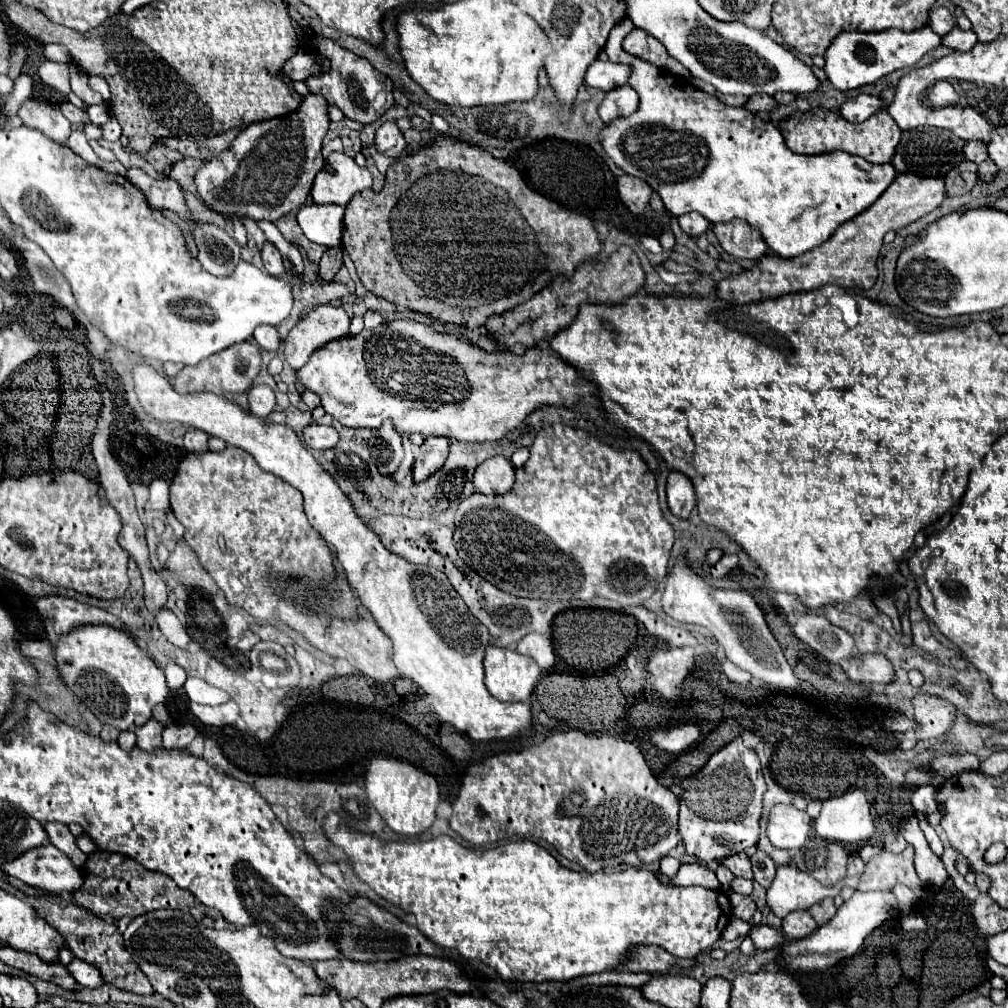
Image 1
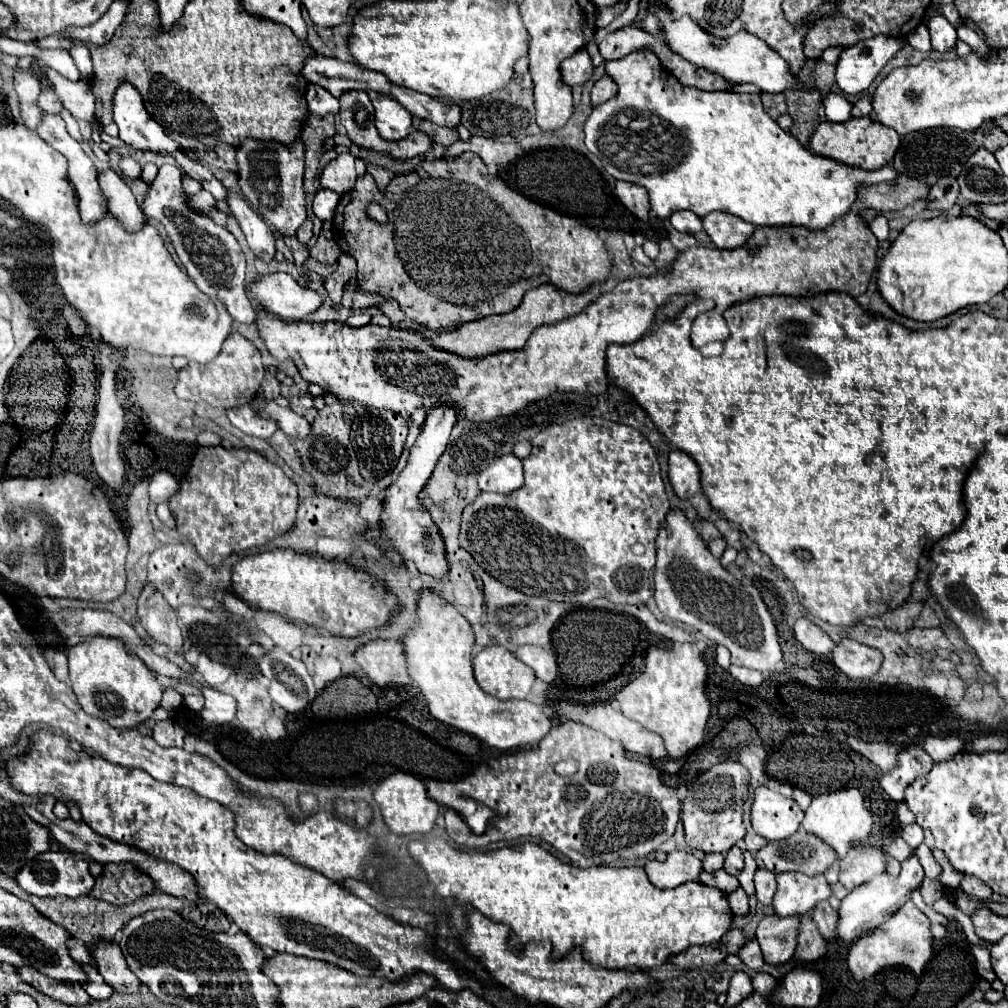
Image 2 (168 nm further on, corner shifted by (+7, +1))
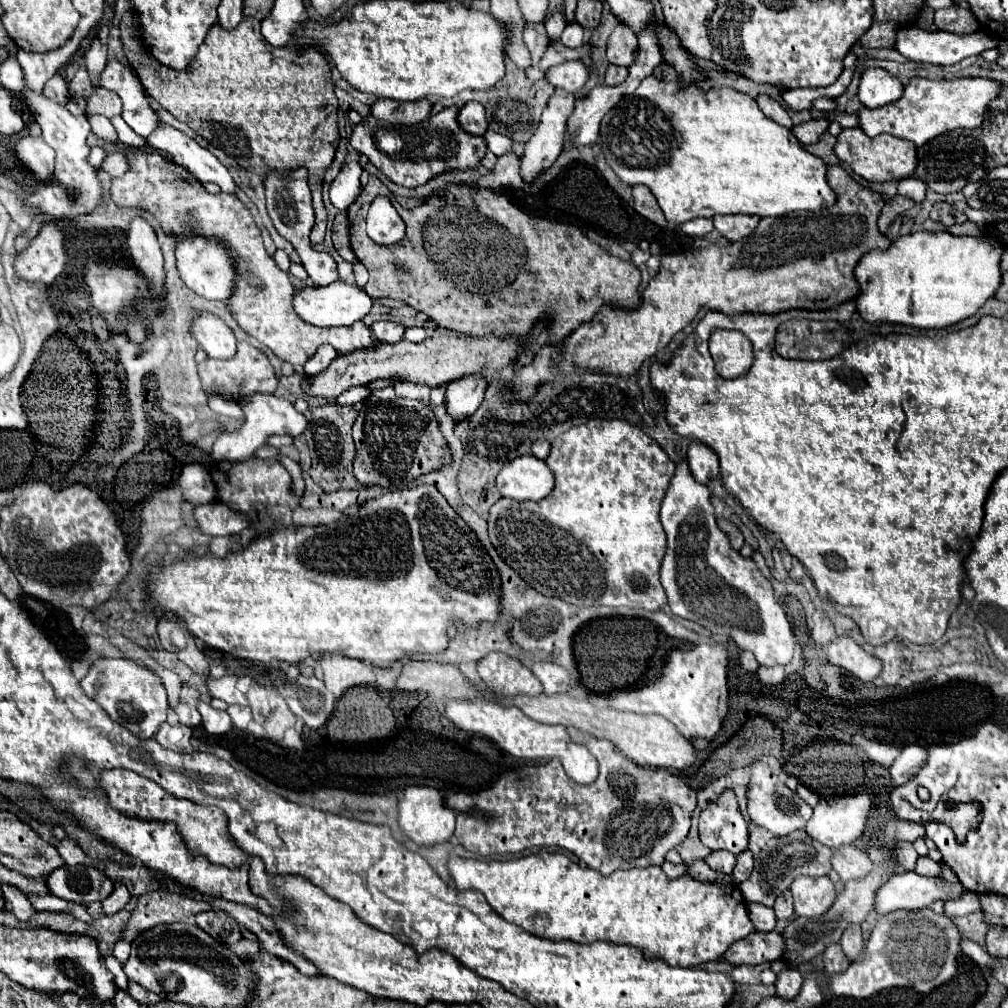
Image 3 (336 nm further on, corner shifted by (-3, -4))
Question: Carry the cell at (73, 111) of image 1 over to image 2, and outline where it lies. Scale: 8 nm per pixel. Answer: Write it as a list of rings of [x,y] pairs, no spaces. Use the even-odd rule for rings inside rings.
[[[50,88],[40,92],[36,104],[38,104],[40,110],[44,110],[44,112],[48,112],[48,114],[60,114],[60,110],[62,110],[62,104],[60,104],[58,96],[56,96],[54,90],[50,90]]]

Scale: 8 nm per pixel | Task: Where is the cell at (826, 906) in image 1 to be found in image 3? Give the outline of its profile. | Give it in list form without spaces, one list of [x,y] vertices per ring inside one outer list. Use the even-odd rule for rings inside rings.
[[[848,925],[844,929],[844,933],[842,933],[840,945],[842,945],[846,957],[852,959],[852,961],[856,961],[864,953],[864,939],[862,939],[860,925]]]

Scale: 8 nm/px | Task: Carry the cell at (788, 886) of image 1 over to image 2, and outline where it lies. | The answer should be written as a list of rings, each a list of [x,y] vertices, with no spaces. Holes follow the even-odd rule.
[[[784,872],[776,876],[778,890],[774,896],[774,910],[778,916],[800,916],[814,910],[814,906],[832,896],[824,876],[804,876]]]

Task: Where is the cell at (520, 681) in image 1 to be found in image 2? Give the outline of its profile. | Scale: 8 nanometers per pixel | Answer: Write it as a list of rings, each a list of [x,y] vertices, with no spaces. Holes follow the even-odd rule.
[[[490,646],[480,650],[474,656],[472,666],[478,686],[502,700],[526,698],[532,684],[536,682],[532,668],[516,660],[516,656],[504,646]]]

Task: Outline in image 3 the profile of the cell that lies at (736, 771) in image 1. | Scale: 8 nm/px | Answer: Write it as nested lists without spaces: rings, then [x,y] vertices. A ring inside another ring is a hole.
[[[732,789],[720,795],[720,803],[708,803],[700,813],[700,841],[712,851],[730,851],[734,855],[748,847],[748,823],[738,809]]]

